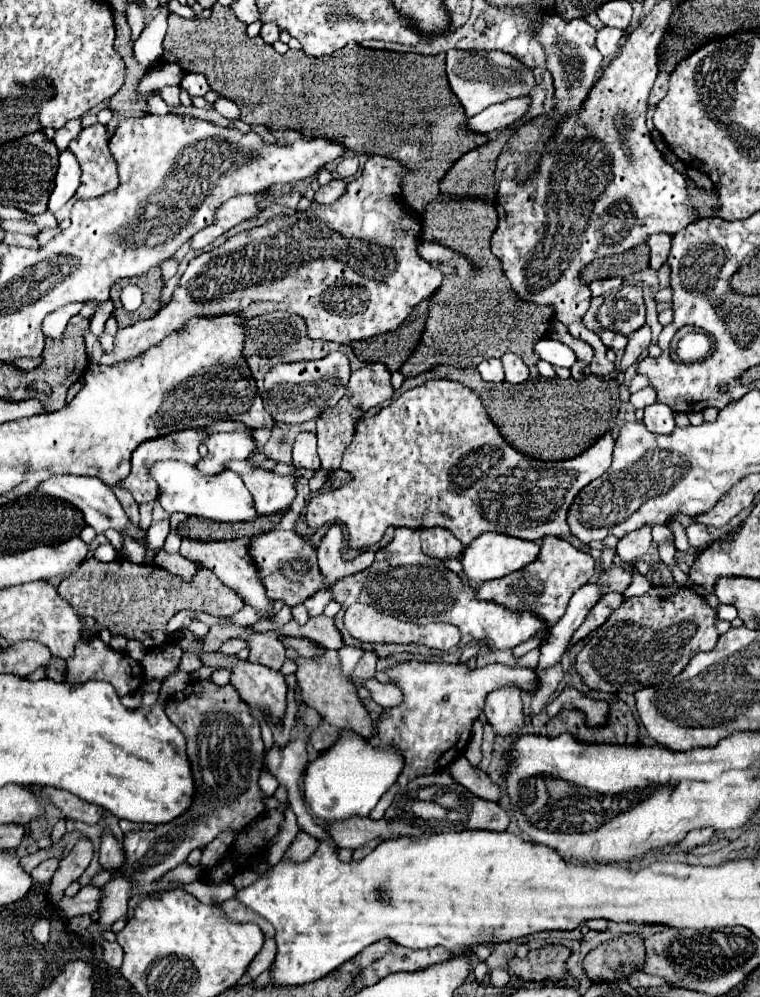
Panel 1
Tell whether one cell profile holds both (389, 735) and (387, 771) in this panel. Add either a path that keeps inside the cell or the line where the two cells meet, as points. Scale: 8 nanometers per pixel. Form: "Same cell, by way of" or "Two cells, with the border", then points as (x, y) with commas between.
Two cells, with the border (374, 809), (380, 798), (396, 783), (400, 772), (402, 772), (403, 756), (400, 751), (395, 751), (395, 748), (392, 747), (373, 747), (370, 741)

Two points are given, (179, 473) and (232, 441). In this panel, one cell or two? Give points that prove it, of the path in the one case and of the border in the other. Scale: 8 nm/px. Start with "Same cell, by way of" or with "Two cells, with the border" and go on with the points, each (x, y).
Two cells, with the border (195, 465), (195, 467), (203, 475), (206, 476), (218, 475), (225, 469)

